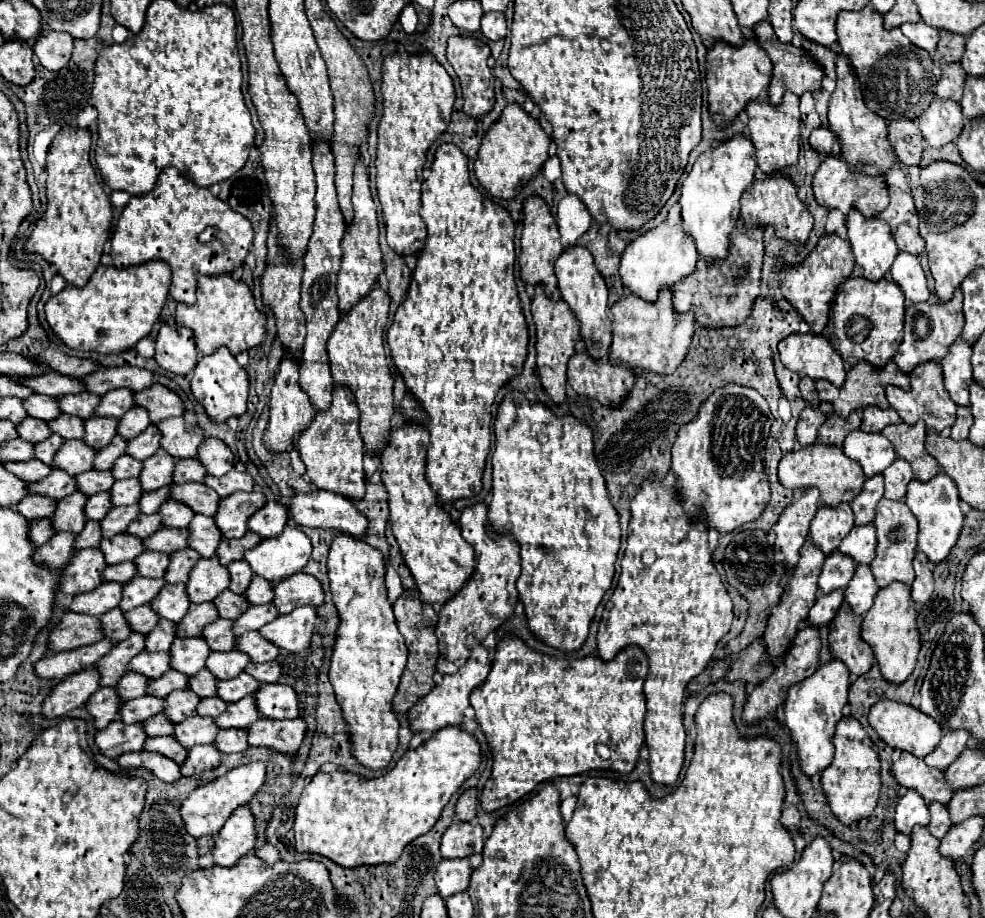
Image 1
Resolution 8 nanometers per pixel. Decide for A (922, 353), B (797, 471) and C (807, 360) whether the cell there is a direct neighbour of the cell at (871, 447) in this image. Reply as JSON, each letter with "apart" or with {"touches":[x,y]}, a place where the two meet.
{"A":"apart","B":{"touches":[854,460]},"C":"apart"}

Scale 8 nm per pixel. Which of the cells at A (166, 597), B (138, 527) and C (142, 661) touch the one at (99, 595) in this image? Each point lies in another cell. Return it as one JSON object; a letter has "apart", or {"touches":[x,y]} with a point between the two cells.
{"A":"apart","B":"apart","C":"apart"}

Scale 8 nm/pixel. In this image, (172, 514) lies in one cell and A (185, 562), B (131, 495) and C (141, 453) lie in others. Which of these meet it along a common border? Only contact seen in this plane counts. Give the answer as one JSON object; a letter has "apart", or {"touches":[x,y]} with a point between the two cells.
{"A":"apart","B":"apart","C":"apart"}

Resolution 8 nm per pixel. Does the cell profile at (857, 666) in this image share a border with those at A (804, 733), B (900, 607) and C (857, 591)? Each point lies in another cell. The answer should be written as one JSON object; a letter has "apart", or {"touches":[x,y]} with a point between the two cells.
{"A":{"touches":[844,666]},"B":{"touches":[864,642]},"C":{"touches":[852,610]}}

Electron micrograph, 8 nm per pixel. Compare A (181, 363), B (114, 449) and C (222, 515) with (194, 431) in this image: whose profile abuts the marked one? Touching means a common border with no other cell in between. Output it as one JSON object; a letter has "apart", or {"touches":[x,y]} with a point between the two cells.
{"A":"apart","B":"apart","C":"apart"}

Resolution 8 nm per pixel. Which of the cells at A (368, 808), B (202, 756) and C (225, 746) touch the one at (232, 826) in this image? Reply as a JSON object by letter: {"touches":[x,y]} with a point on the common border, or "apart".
{"A":"apart","B":"apart","C":"apart"}

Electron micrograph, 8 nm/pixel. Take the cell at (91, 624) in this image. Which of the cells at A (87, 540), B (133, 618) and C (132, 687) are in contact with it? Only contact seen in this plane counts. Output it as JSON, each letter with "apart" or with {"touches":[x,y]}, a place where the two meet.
{"A":"apart","B":"apart","C":"apart"}

